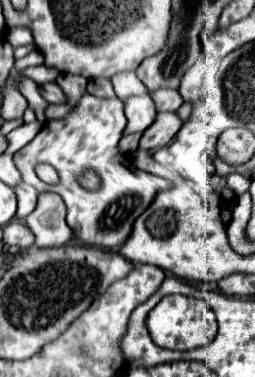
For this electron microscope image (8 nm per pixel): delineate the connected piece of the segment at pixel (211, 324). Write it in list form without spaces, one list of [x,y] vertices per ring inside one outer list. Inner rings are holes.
[[[176,294],[176,296],[166,296],[156,304],[156,308],[146,318],[146,328],[152,336],[152,340],[156,344],[160,344],[162,348],[192,350],[192,348],[200,348],[210,342],[210,330],[214,334],[216,318],[204,300]]]

